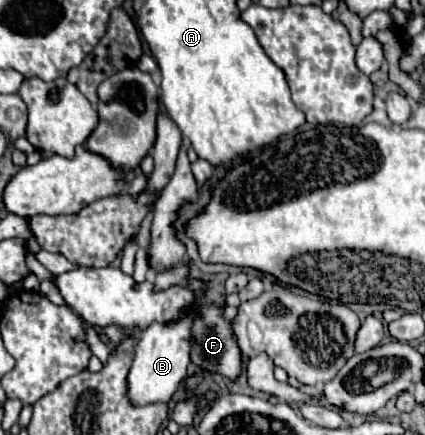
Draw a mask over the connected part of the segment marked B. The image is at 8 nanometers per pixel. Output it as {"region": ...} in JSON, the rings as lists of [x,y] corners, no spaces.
{"region":[[[188,314],[184,318],[180,318],[180,322],[172,322],[172,326],[150,326],[148,330],[144,330],[144,334],[140,334],[136,348],[134,348],[134,362],[130,366],[126,384],[128,384],[128,400],[132,406],[148,406],[148,404],[158,404],[158,402],[168,402],[172,398],[172,394],[178,390],[180,382],[186,378],[186,368],[190,364],[190,354],[188,354],[188,346],[190,346],[190,330],[188,326],[192,324],[194,314]]]}

